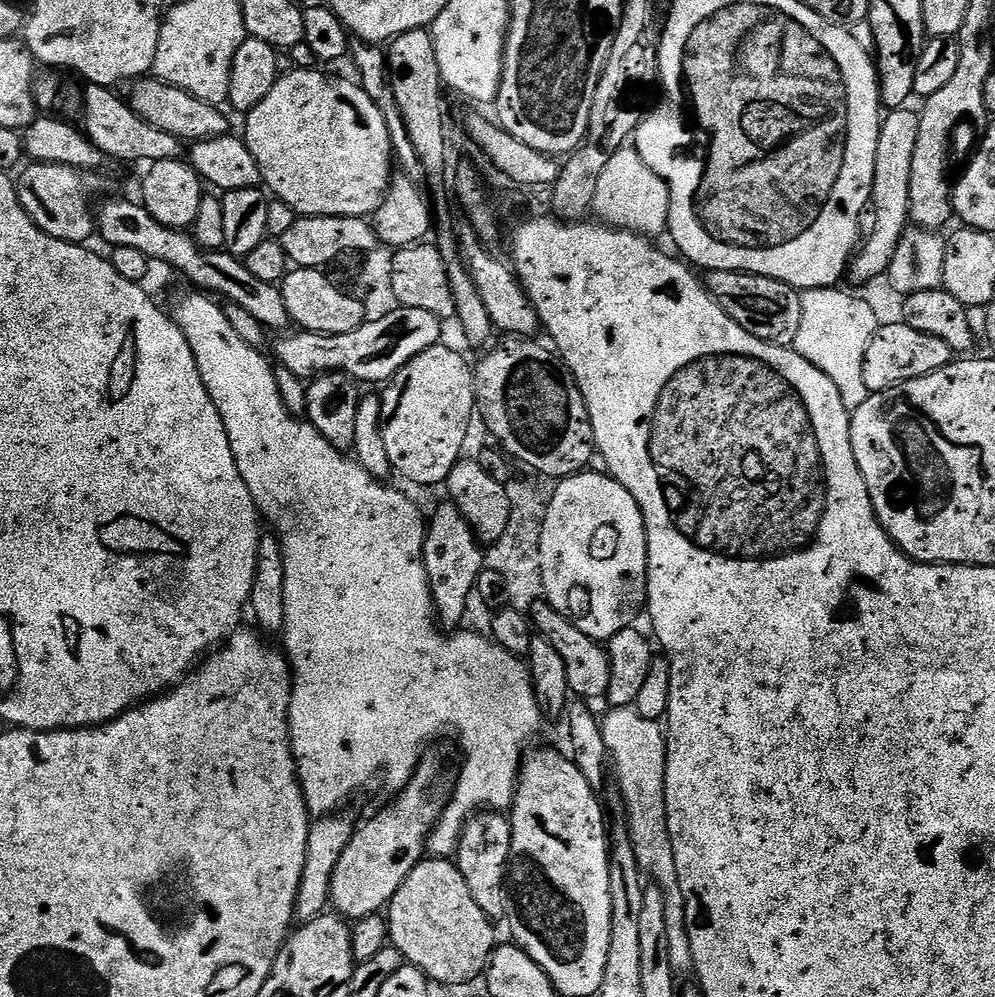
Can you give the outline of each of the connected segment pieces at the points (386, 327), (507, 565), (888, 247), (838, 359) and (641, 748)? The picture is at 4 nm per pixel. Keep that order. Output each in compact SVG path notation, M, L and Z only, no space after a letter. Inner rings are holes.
M397 306L393 313L378 321L364 320L352 333L324 335L296 330L293 336L284 336L277 342L274 360L305 382L321 372L345 372L361 385L383 385L398 375L418 354L441 343L440 328L442 321L427 310Z
M514 478L505 485L510 498L511 514L506 533L499 542L485 551L484 564L489 572L496 572L506 579L509 607L519 612L531 611L533 605L544 597L541 568L542 524L548 509L548 494L528 480Z
M905 106L902 108L893 108L891 111L887 113L880 121L880 133L878 134L878 154L874 154L874 186L872 187L872 199L870 201L871 211L874 210L874 224L872 226L872 232L870 234L870 238L857 249L855 256L852 258L849 263L849 271L848 278L849 281L852 280L853 285L859 286L861 284L865 284L872 280L881 279L886 273L890 266L890 262L893 261L894 258L894 250L897 249L898 242L901 241L901 236L904 233L905 229L909 225L909 206L908 199L910 198L910 166L914 163L914 145L918 143L918 130L920 129L920 117L917 115L915 111L911 112L911 107Z
M834 286L805 289L800 295L800 305L802 319L792 347L834 382L848 412L856 412L871 395L863 377L863 367L866 350L879 328L873 309L853 293L848 294Z
M635 707L631 708L614 708L607 713L608 717L603 717L602 727L604 729L604 741L608 747L608 754L611 763L614 765L614 776L620 779L619 791L624 798L624 804L628 807L628 829L632 835L632 845L634 846L634 854L638 858L640 863L641 873L645 877L648 876L653 885L656 885L661 889L662 896L665 899L666 906L666 929L667 929L667 941L670 946L670 965L673 966L673 970L676 974L682 974L682 972L691 973L693 971L692 966L692 951L690 950L690 934L688 933L688 927L686 926L686 898L682 898L682 890L680 889L680 883L678 882L678 866L674 866L674 850L672 849L672 843L670 842L670 834L668 833L668 819L666 818L666 794L664 793L664 783L666 782L666 758L668 757L668 741L666 739L666 732L663 727L657 721L650 718L642 718L642 714L636 712Z

